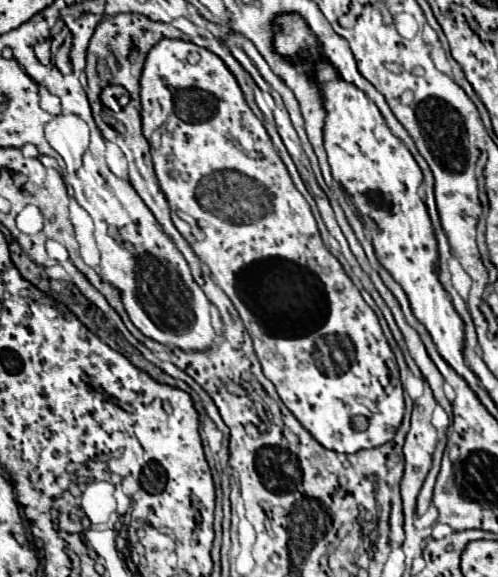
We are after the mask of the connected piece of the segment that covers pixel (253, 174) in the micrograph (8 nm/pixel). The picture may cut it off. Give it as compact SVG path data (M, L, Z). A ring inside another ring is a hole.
M161 39L149 51L147 61L145 61L145 67L143 67L143 75L141 75L141 117L143 117L143 133L145 133L145 139L151 143L151 155L153 155L155 173L157 173L159 185L161 185L161 189L163 189L167 201L169 201L173 223L175 223L177 231L185 237L185 241L193 247L195 255L209 267L213 281L233 301L239 317L243 319L243 323L245 323L245 327L247 327L247 331L249 331L249 335L253 339L255 353L257 353L257 357L261 361L263 373L265 373L267 379L273 381L273 385L275 385L281 401L289 407L289 411L301 421L301 425L323 447L333 449L337 453L355 453L359 449L371 449L371 447L379 447L379 445L391 441L395 437L395 431L399 429L399 425L401 425L403 419L403 388L402 384L399 383L399 369L397 369L395 355L393 355L393 351L391 351L391 347L389 347L389 343L387 343L387 339L385 339L385 335L381 331L381 325L379 325L377 315L363 301L363 297L357 291L357 287L345 275L341 263L323 245L309 203L305 201L305 197L293 185L293 181L291 181L291 177L287 173L287 167L283 165L283 161L279 159L277 151L273 149L271 137L267 135L263 123L255 117L255 113L245 103L243 91L241 91L237 79L233 77L233 73L227 69L227 65L215 53L211 53L211 51L207 51L203 47L193 45L189 41L183 41L183 39ZM259 185L263 185L265 191L273 195L273 199L271 199L271 211L269 213L263 213L263 215L261 215L261 199L259 199L259 193L255 193L255 187L259 187ZM297 317L317 317L317 327L309 327L309 323L301 323L301 327L297 327ZM355 417L365 417L367 419L367 425L365 425L365 429L361 433L355 433L355 421L353 421Z

